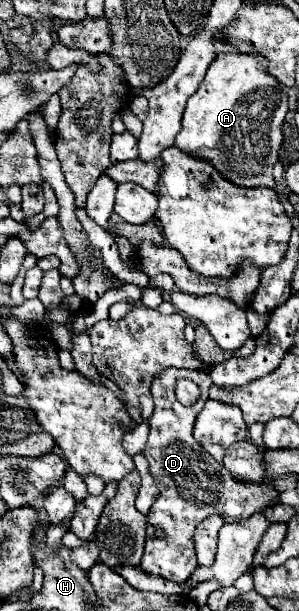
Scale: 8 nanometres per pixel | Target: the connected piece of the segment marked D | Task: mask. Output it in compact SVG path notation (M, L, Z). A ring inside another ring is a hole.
M166 368L152 380L152 396L156 408L150 416L150 436L144 448L144 456L150 464L150 474L154 476L160 494L148 512L146 548L140 568L146 574L162 576L174 582L186 582L198 566L192 544L192 534L198 520L208 518L212 512L222 512L226 522L236 522L278 502L274 490L266 482L238 484L236 480L232 480L232 476L228 476L228 470L222 464L212 462L214 470L210 470L212 466L206 464L202 448L192 436L192 424L196 420L196 412L200 410L200 406L204 406L204 402L209 399L212 384L212 378L202 370L176 368ZM178 378L188 378L198 384L202 396L196 404L184 406L178 402L174 392Z

